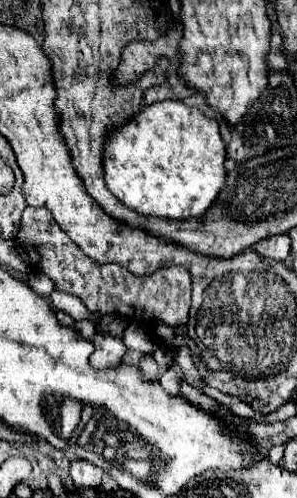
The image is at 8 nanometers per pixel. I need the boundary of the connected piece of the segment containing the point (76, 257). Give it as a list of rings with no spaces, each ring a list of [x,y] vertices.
[[[43,207],[25,208],[17,242],[39,254],[35,266],[41,274],[55,282],[57,290],[79,296],[91,312],[113,314],[137,322],[149,322],[155,318],[169,326],[181,326],[189,318],[191,274],[185,266],[165,266],[153,274],[137,278],[121,264],[99,264],[89,260],[89,256],[85,256],[79,246],[56,224],[51,212]]]

